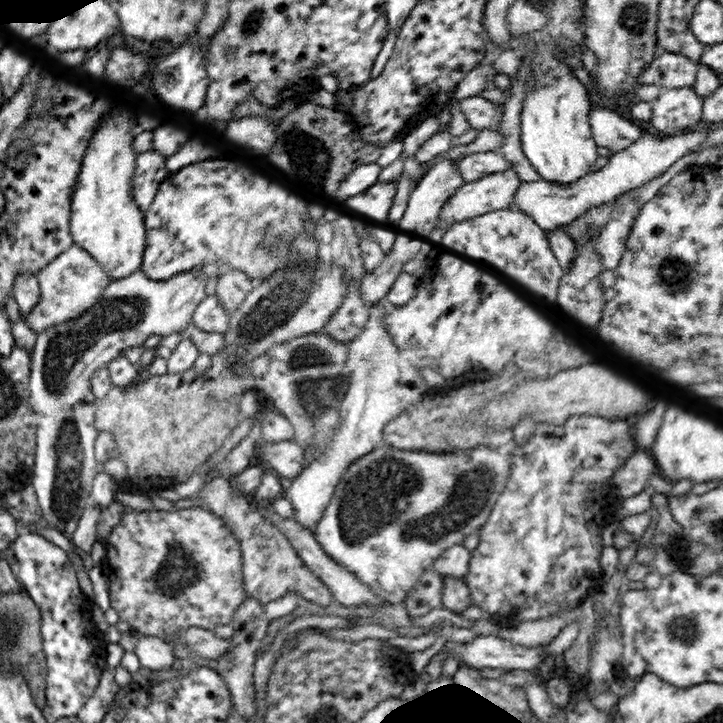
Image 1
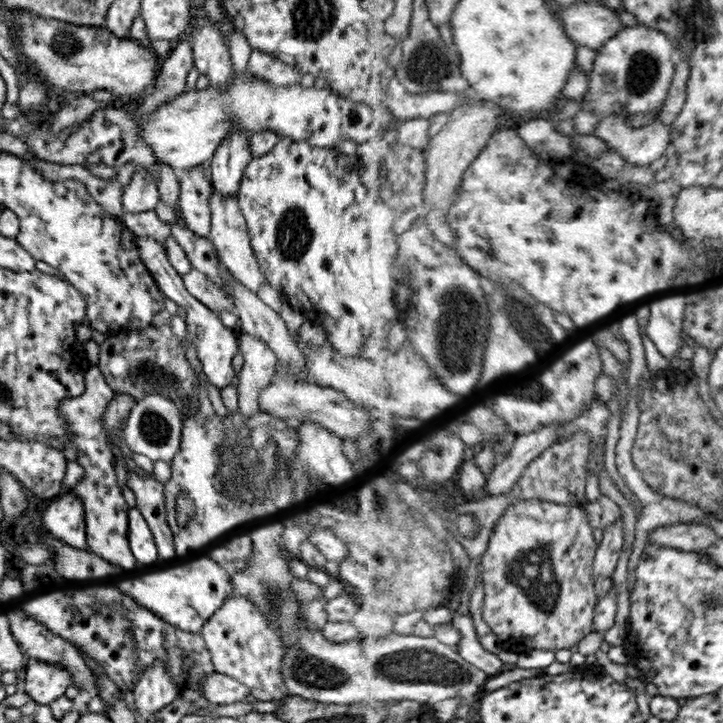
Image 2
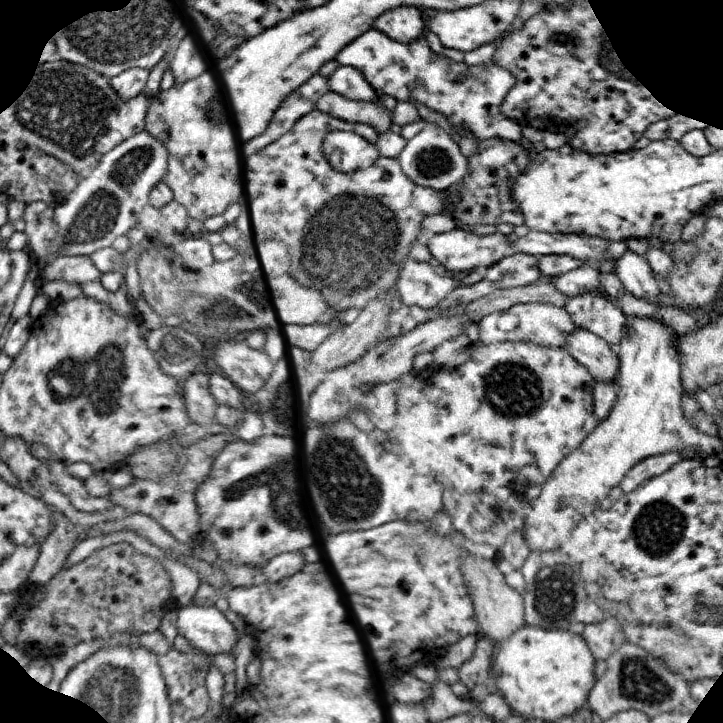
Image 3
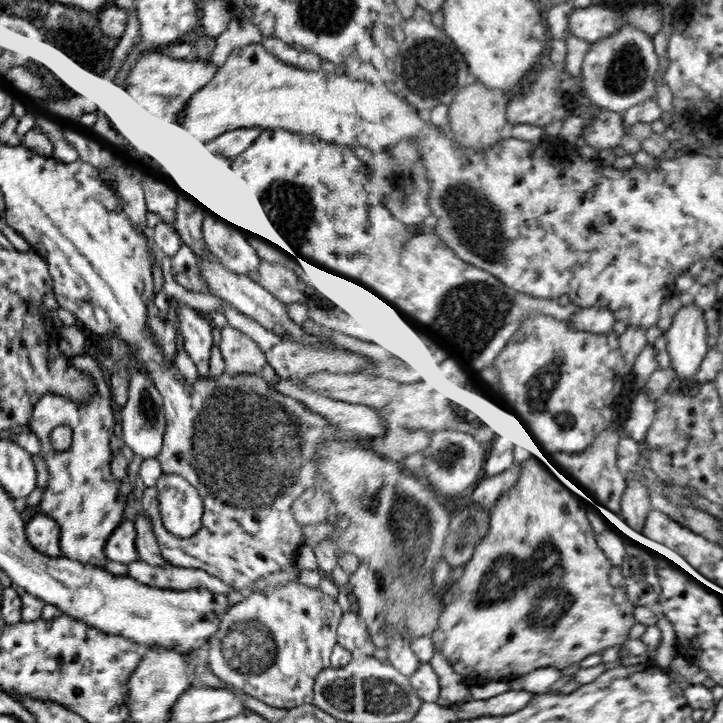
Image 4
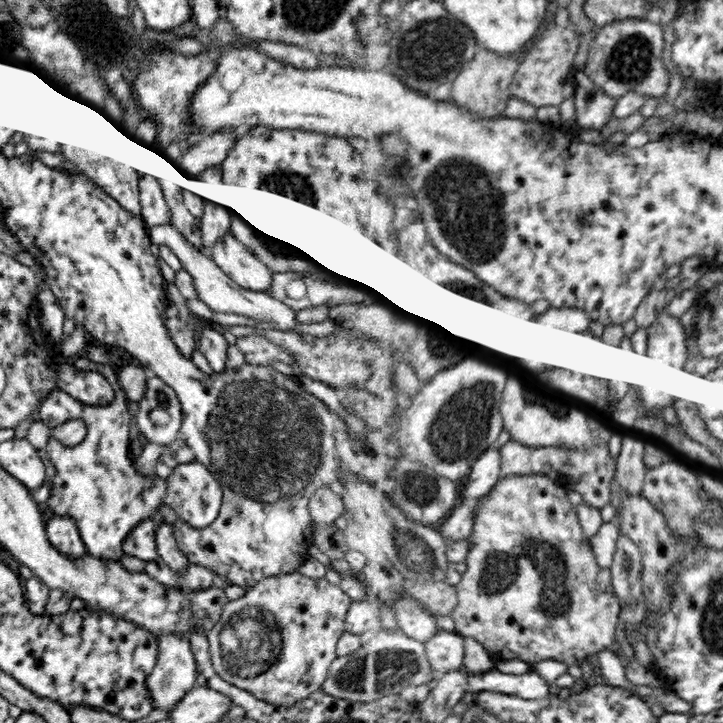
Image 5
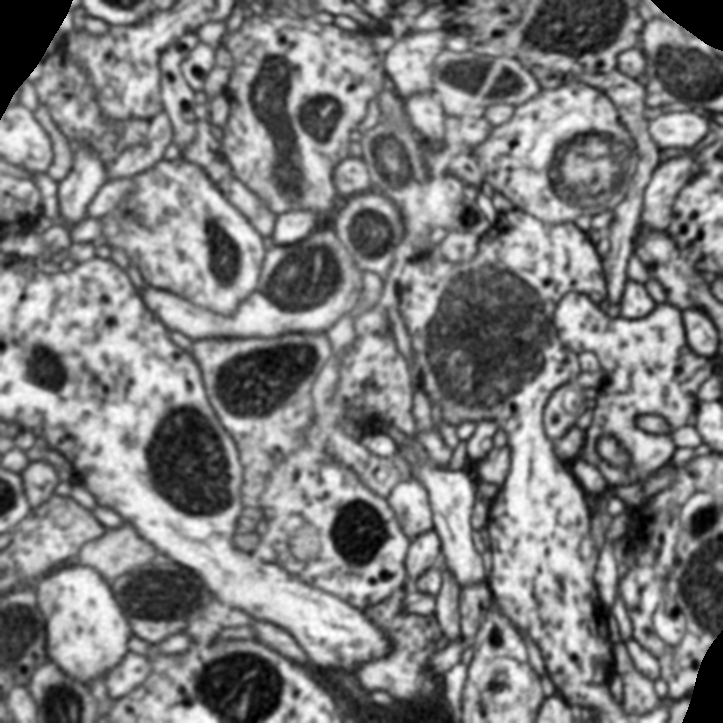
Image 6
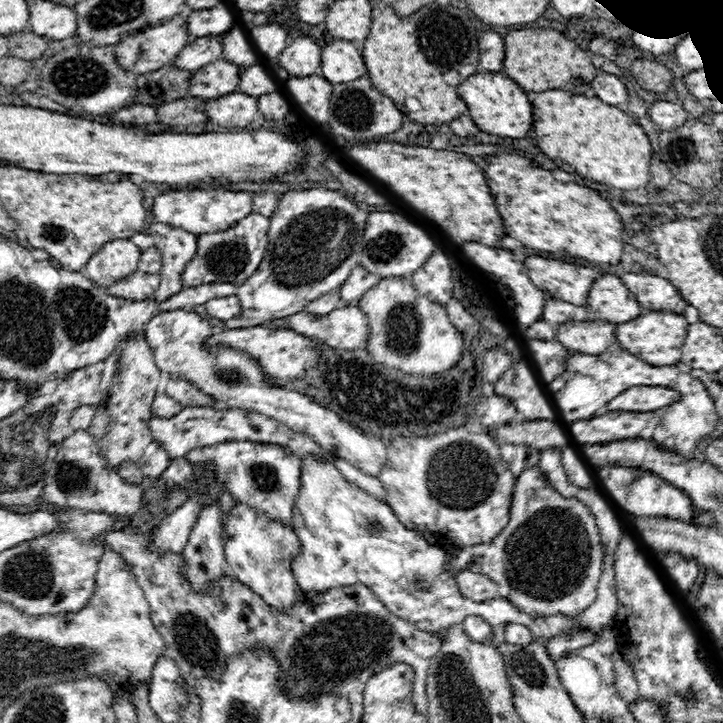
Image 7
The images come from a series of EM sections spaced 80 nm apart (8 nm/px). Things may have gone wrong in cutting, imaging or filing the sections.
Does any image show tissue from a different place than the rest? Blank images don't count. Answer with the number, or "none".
7

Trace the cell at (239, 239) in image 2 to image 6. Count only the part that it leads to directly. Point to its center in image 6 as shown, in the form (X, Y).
(409, 501)

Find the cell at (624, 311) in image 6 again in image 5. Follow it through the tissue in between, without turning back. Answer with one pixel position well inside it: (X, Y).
(139, 543)

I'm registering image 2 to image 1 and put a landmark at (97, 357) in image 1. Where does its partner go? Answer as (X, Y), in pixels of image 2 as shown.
(313, 632)

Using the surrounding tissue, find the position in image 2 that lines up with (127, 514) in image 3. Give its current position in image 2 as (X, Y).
(615, 470)

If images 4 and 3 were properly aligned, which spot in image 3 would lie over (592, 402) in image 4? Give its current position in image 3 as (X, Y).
(223, 521)

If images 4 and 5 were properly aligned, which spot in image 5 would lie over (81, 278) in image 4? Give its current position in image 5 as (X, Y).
(82, 286)

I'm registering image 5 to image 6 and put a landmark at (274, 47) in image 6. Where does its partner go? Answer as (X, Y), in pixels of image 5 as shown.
(566, 619)

